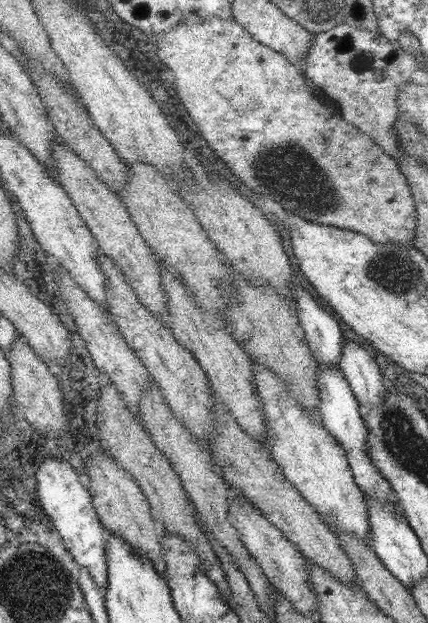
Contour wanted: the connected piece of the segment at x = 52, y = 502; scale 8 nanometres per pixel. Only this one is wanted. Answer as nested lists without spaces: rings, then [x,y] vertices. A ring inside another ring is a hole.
[[[45,457],[36,470],[36,495],[44,514],[61,535],[65,549],[81,567],[89,569],[93,580],[99,584],[101,595],[106,593],[107,559],[106,533],[97,511],[93,508],[91,493],[81,483],[75,467],[61,457]]]

